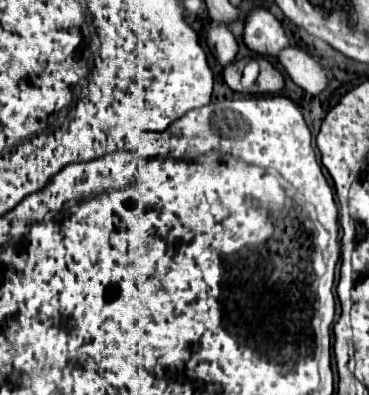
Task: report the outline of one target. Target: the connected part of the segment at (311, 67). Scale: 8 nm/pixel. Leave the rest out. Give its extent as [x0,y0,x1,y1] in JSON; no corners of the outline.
[278,48,326,94]

